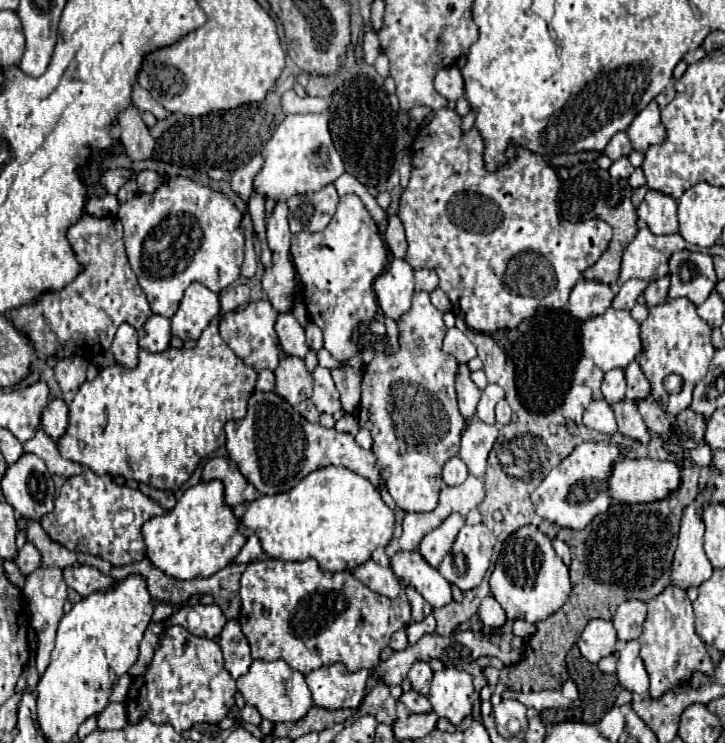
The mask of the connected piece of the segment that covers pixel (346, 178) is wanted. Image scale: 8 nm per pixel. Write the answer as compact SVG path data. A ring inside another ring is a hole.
M342 174L336 182L334 182L334 186L336 186L336 190L338 190L338 194L340 196L344 196L344 194L358 194L360 198L362 198L362 202L368 206L368 210L374 214L374 216L378 216L378 218L374 218L376 222L382 222L384 218L386 218L386 212L384 210L380 210L378 208L378 204L376 204L376 200L370 196L370 192L354 178L354 176L350 176L350 174Z

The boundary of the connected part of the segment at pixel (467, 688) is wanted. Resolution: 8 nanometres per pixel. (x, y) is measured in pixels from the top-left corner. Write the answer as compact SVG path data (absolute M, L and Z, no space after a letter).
M444 668L434 672L430 686L432 710L458 726L468 714L472 714L474 686L472 676L458 668Z

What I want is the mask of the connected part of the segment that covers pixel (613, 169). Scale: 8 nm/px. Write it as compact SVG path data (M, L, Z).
M622 156L620 160L614 160L610 166L610 176L620 180L620 178L628 178L634 172L634 166L630 164L630 160L626 156Z

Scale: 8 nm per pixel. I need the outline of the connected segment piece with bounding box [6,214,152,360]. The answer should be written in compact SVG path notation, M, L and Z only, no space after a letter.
M84 214L82 220L76 222L68 230L68 240L70 240L78 260L84 264L84 272L80 276L76 276L76 280L70 282L64 290L46 292L46 294L42 294L38 304L8 310L6 316L14 322L14 326L18 326L20 330L24 330L30 336L38 356L56 356L58 360L64 360L68 356L84 356L90 360L92 356L106 352L110 348L120 324L128 322L130 326L144 326L148 316L152 316L152 310L150 310L144 290L138 284L136 274L128 266L128 258L126 258L124 242L122 242L122 224L116 216L94 218L90 214Z

